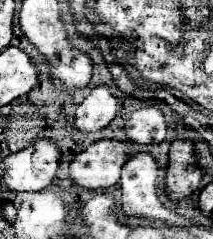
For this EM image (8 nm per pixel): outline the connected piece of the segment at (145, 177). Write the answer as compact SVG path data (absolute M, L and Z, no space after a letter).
M137 153L133 155L121 173L121 191L123 191L123 213L149 217L155 221L171 223L171 209L161 203L159 183L161 167L151 153Z

